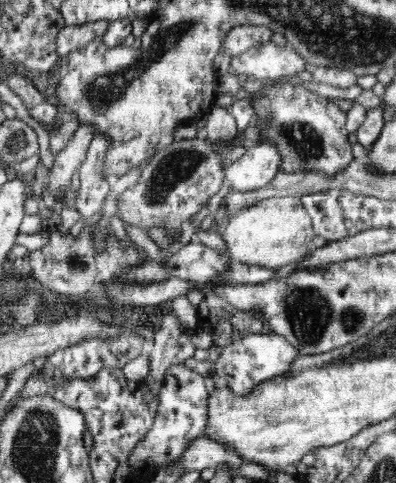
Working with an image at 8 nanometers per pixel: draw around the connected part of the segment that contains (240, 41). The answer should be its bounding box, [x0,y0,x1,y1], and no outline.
[220,25,273,59]

